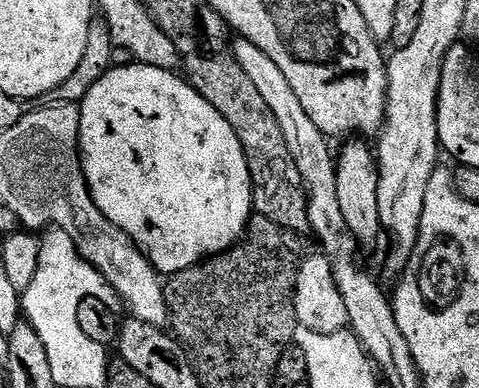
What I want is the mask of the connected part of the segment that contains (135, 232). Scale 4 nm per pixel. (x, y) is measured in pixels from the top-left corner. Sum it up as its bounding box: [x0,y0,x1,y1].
[80,64,254,276]

